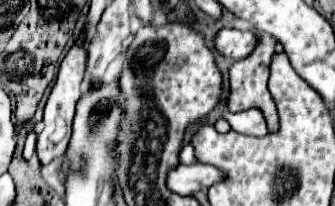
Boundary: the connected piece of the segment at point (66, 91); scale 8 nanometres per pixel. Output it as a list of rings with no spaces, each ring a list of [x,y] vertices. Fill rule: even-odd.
[[[81,35],[73,47],[67,51],[65,59],[61,61],[59,77],[55,81],[55,87],[51,89],[51,95],[45,105],[45,115],[43,115],[43,131],[37,137],[37,155],[43,165],[47,165],[53,157],[63,155],[71,137],[71,123],[75,115],[75,103],[79,101],[83,93],[83,79],[85,79],[85,63],[87,63],[87,51],[85,51],[87,39]]]

